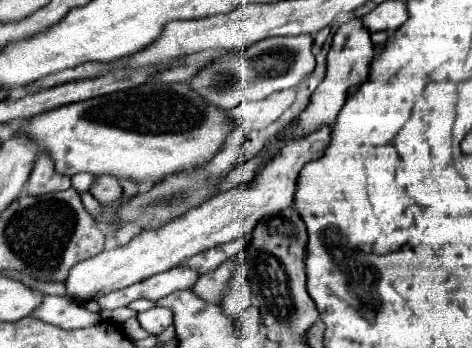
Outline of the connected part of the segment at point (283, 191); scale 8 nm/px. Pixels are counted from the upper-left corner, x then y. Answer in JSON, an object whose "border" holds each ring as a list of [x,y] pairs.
{"border":[[[330,127],[318,129],[316,133],[302,137],[298,141],[288,143],[282,153],[278,153],[270,165],[264,169],[264,173],[256,175],[250,183],[230,189],[224,193],[214,195],[212,199],[204,201],[196,209],[190,209],[186,215],[176,217],[168,221],[168,225],[160,229],[148,229],[136,235],[128,245],[116,247],[116,249],[104,249],[96,257],[90,257],[86,261],[80,261],[70,269],[66,289],[68,297],[76,301],[88,301],[96,299],[104,293],[110,293],[112,289],[124,289],[128,285],[134,285],[138,281],[144,281],[146,277],[152,277],[160,271],[168,271],[176,265],[180,265],[184,259],[198,255],[206,249],[212,249],[222,243],[236,241],[244,235],[248,235],[258,219],[264,215],[272,215],[276,211],[282,211],[286,207],[292,207],[294,191],[296,191],[296,179],[300,169],[312,161],[322,157],[324,149],[330,141]]]}

